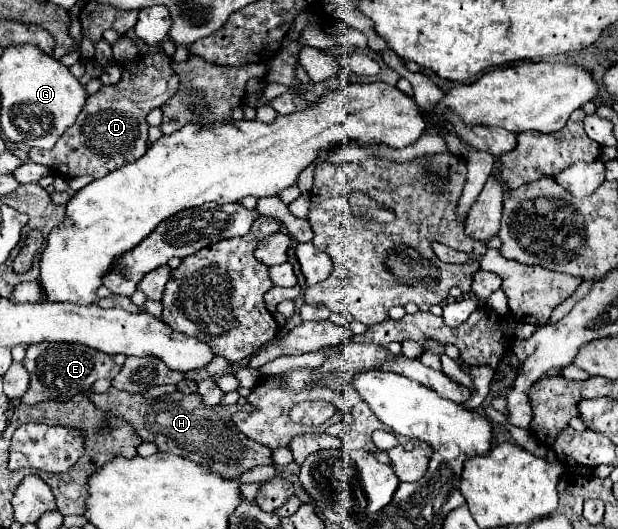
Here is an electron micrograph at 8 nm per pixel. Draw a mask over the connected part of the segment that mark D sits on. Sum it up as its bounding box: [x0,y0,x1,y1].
[28,53,178,179]

